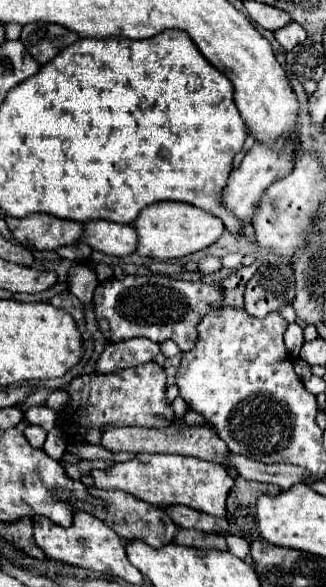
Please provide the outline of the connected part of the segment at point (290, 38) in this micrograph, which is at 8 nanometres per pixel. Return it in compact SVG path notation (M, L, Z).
M289 22L287 26L275 30L273 34L275 34L275 40L277 40L285 50L291 50L291 48L299 46L299 44L305 42L305 38L307 38L307 32L303 30L303 26L299 26L299 24L295 24L295 22Z

